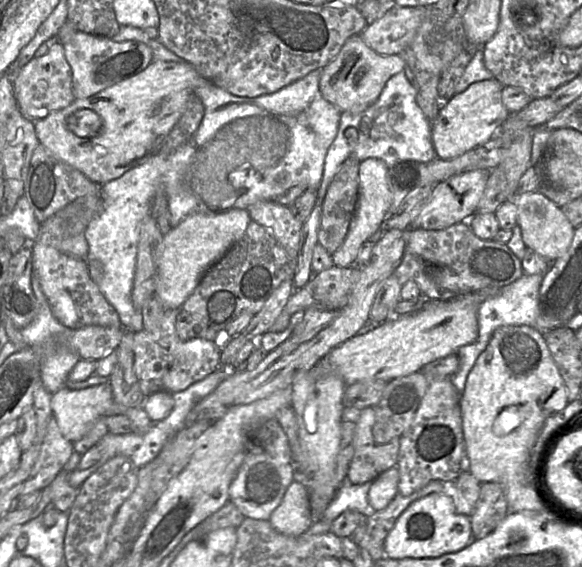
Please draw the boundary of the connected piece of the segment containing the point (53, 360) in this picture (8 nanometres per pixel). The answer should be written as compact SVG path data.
M33 270L31 287L39 304L39 312L31 324L21 329L21 334L24 337L27 345L31 346L39 355L41 360L42 385L47 392L53 394L65 387L68 374L81 360L81 358L70 345L72 329L59 322L52 313L47 298L41 288L40 282L33 273Z

